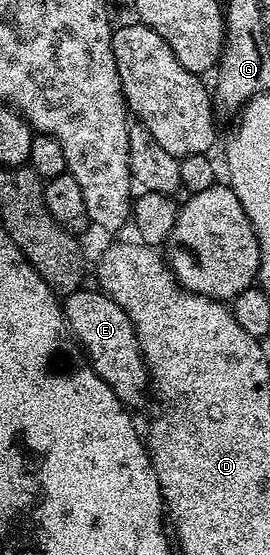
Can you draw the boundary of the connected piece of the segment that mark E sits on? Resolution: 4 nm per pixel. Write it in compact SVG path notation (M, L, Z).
M81 288L62 299L63 319L67 321L70 337L81 347L82 353L97 372L97 376L101 376L101 380L105 380L105 384L109 384L109 388L113 388L113 392L122 400L123 405L138 412L146 404L147 394L149 398L149 375L139 347L135 326L121 308L121 304L114 302L109 295L98 288L87 289Z

